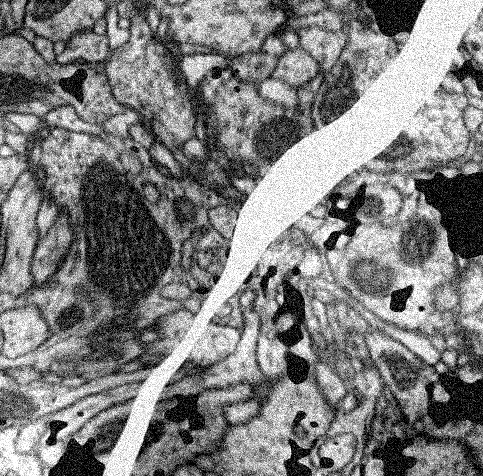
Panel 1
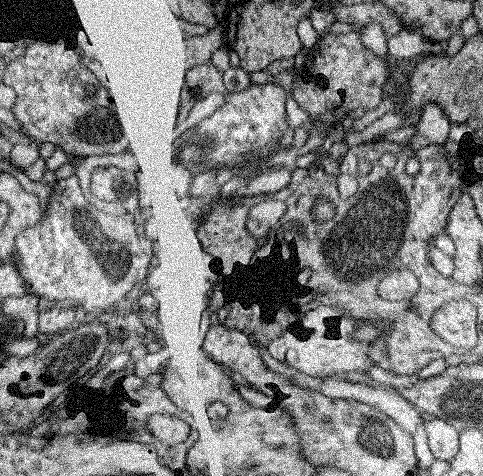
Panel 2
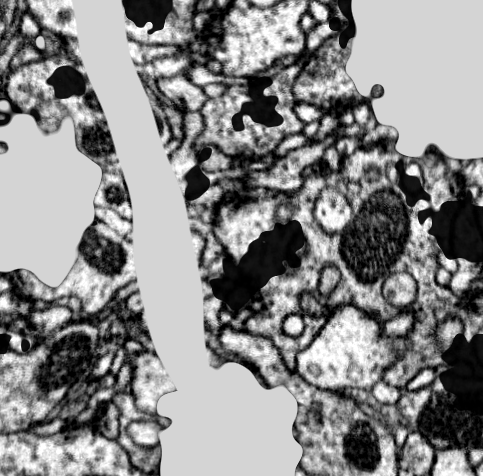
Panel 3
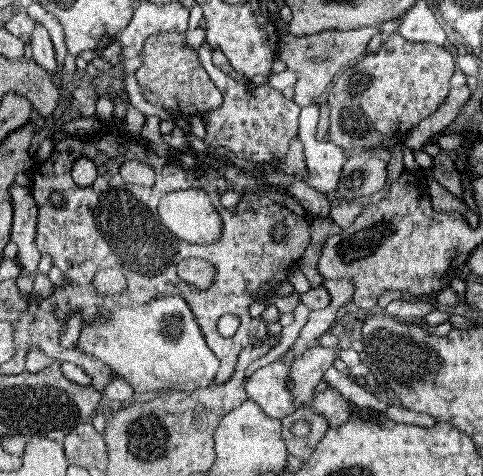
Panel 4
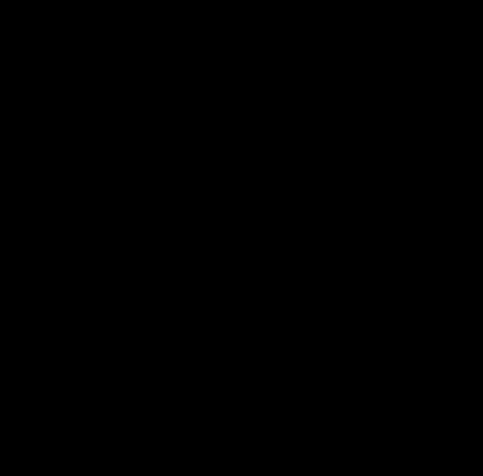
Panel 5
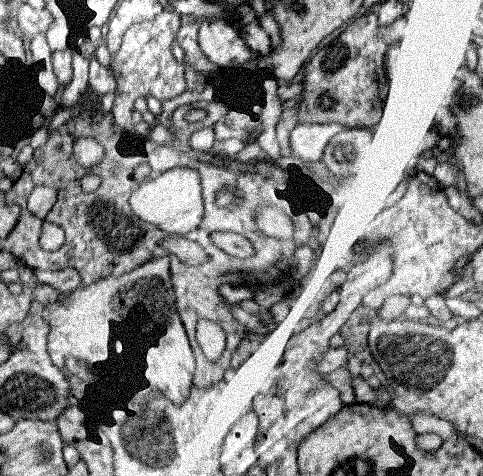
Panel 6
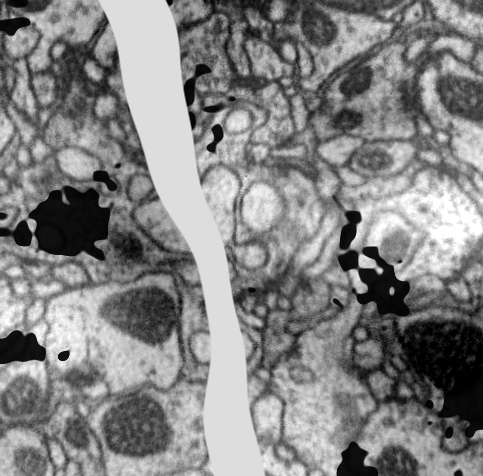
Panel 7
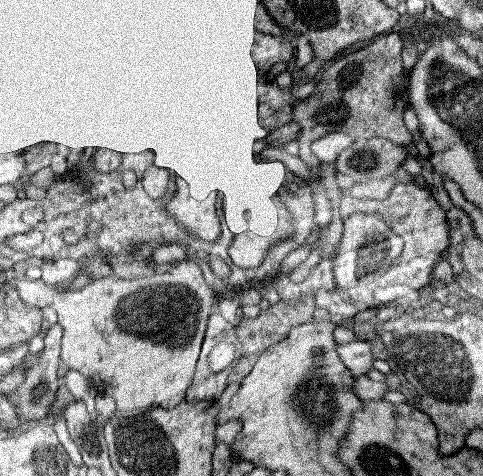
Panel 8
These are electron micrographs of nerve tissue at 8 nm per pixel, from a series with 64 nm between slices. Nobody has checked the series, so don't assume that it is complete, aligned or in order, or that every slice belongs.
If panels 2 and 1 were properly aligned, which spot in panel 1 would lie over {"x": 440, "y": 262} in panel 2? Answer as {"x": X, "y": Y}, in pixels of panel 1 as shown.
{"x": 43, "y": 265}

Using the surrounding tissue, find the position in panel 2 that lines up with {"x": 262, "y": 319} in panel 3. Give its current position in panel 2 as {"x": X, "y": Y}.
{"x": 237, "y": 318}

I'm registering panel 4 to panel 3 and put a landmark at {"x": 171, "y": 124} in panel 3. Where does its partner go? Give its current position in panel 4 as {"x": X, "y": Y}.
{"x": 329, "y": 120}

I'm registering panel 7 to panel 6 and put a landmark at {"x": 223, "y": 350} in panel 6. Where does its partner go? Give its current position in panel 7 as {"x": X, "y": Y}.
{"x": 251, "y": 351}

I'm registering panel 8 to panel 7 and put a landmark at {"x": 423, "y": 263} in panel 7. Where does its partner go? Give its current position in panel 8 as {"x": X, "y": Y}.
{"x": 395, "y": 273}

